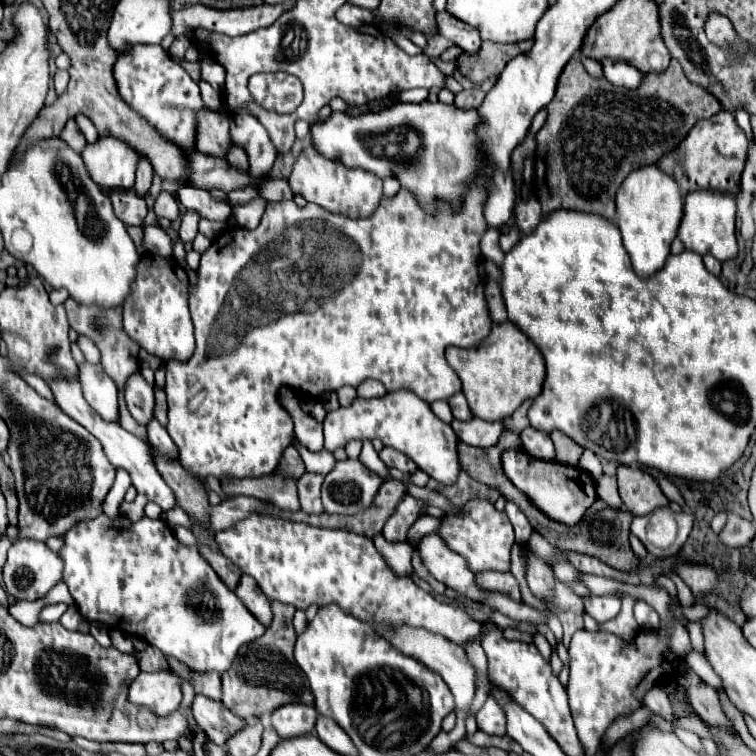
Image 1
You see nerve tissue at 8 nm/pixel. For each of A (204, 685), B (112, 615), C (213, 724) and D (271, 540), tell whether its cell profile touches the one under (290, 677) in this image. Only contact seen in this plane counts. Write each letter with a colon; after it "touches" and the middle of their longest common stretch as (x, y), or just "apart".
A: touches (221, 687)
B: touches (232, 663)
C: touches (230, 711)
D: touches (284, 602)

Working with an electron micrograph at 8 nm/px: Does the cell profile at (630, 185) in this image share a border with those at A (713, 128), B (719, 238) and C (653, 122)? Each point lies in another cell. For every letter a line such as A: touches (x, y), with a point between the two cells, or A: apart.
A: touches (671, 177)
B: touches (681, 217)
C: touches (620, 185)

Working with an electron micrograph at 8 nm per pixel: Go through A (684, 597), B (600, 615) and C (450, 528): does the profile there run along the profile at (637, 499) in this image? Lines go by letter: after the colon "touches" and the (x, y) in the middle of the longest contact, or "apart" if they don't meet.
A: apart
B: apart
C: apart

